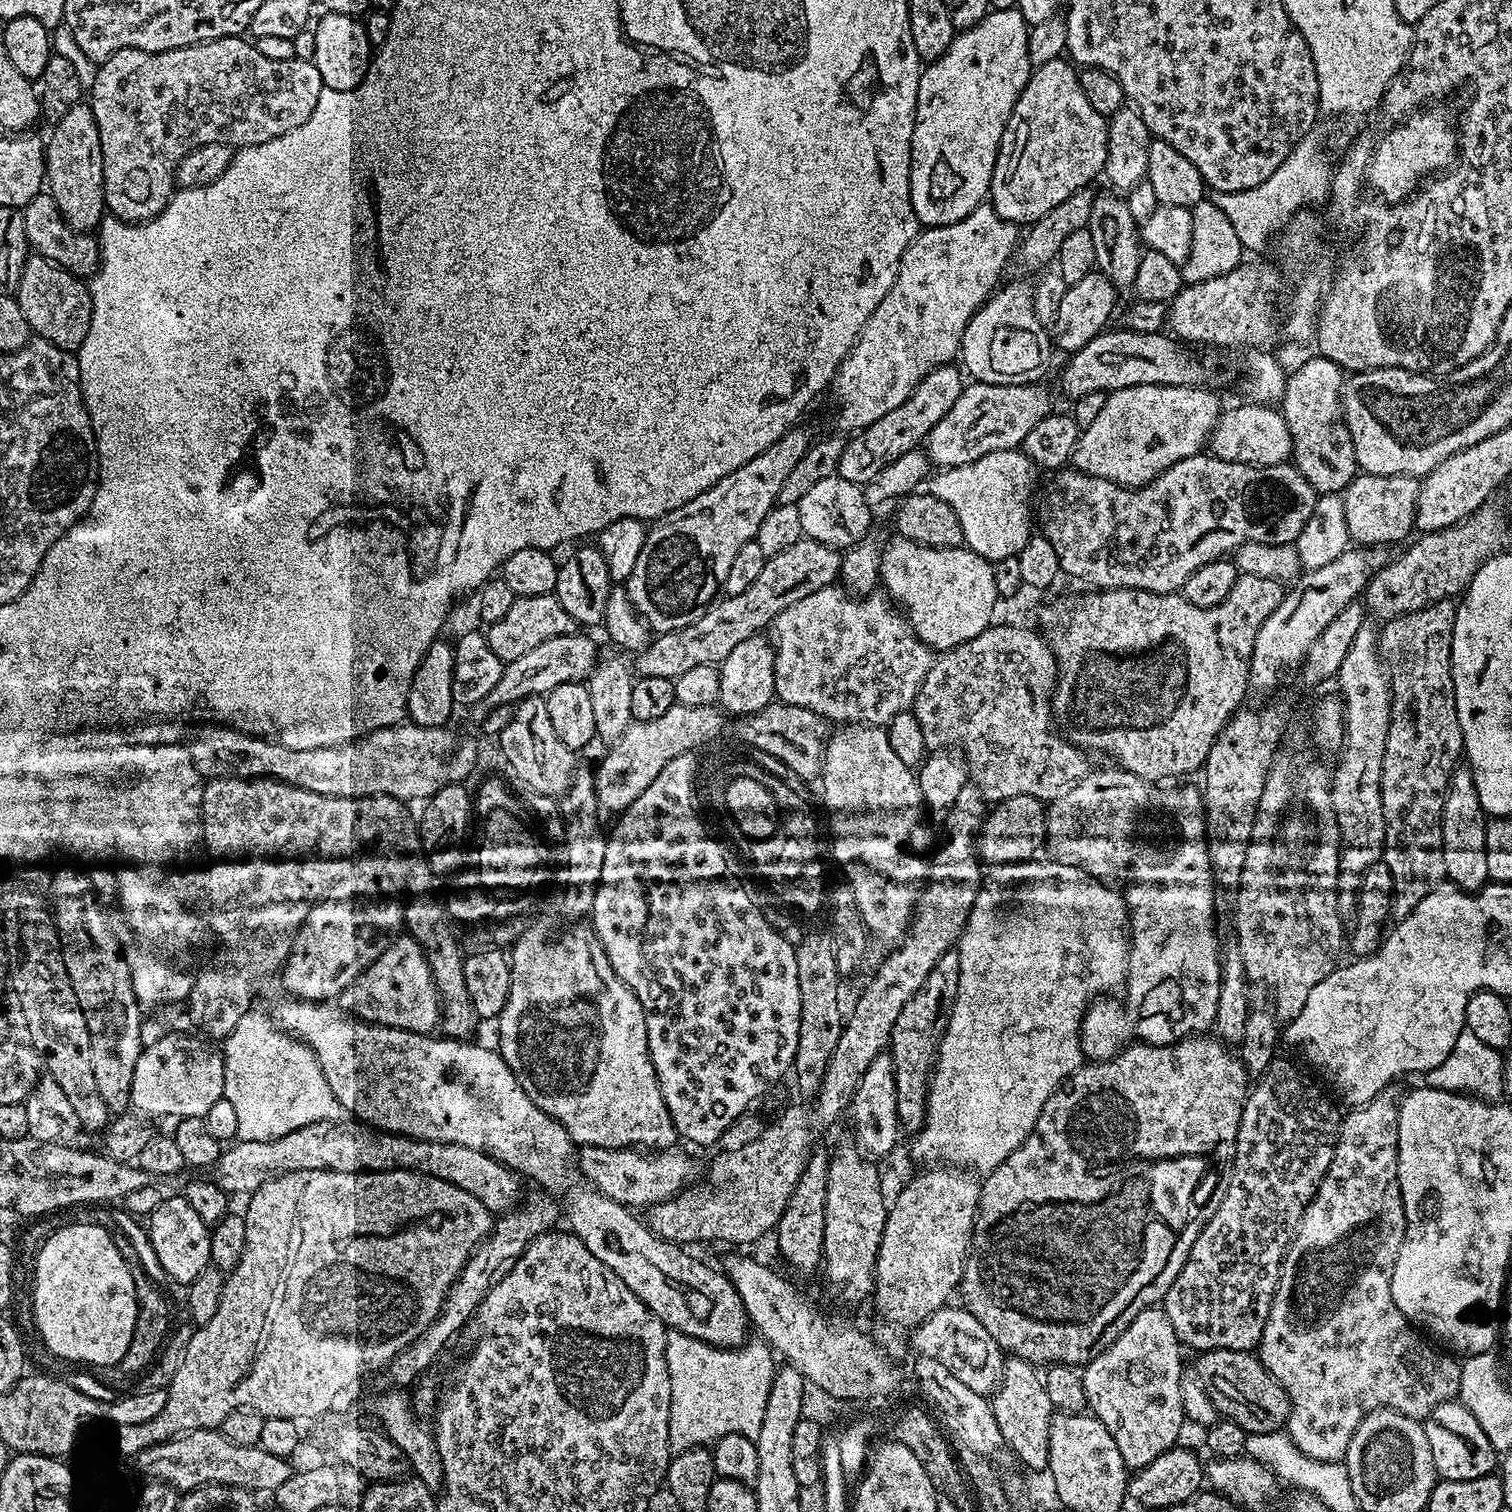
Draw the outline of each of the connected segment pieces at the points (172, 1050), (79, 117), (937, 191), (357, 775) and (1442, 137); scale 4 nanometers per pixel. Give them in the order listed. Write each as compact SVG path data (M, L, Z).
M168 1032L156 1041L145 1043L140 1051L138 1066L134 1066L134 1086L132 1087L131 1107L141 1117L172 1116L183 1118L185 1116L207 1117L208 1111L224 1100L224 1058L219 1051L211 1048L213 1045L199 1035L187 1036L184 1032Z
M87 103L75 104L61 120L51 125L52 133L46 136L46 188L51 192L58 206L60 216L74 230L91 233L99 229L101 220L106 215L104 206L104 175L102 174L102 138L98 138L98 126L94 122L94 114Z
M1016 7L997 8L989 11L988 15L982 18L982 22L978 22L972 28L957 31L956 37L952 39L946 50L946 54L942 54L942 58L931 61L921 71L920 81L918 82L918 98L916 99L916 117L914 118L914 130L912 131L912 181L910 182L910 198L914 206L914 214L921 225L937 228L938 226L953 224L962 218L966 218L966 214L973 212L979 204L985 203L992 186L992 171L1002 142L1002 134L1006 130L1010 114L1014 110L1029 76L1032 75L1033 66L1028 57L1029 27L1030 25L1024 21L1022 14Z
M401 722L389 728L379 728L367 732L350 742L342 742L334 746L322 746L314 750L290 750L290 746L282 746L274 740L263 736L251 736L249 732L239 732L226 724L203 723L195 729L192 741L187 741L188 757L198 770L201 778L218 776L237 776L247 780L266 778L281 780L290 786L298 786L310 790L314 794L326 794L338 798L362 798L363 796L392 796L396 800L412 802L412 800L427 801L442 786L463 781L463 776L472 776L476 762L477 745L460 744L456 748L456 736L451 727L427 728L411 722Z
M1432 110L1413 111L1392 126L1381 140L1375 141L1366 180L1385 196L1385 201L1407 200L1421 187L1420 176L1431 177L1443 173L1452 167L1458 155L1457 129L1448 125L1448 120L1442 113L1428 111Z

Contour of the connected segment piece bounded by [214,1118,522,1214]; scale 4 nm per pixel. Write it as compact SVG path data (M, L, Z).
M355 1119L327 1120L302 1126L302 1130L290 1130L282 1138L266 1142L250 1142L237 1139L233 1148L221 1151L214 1169L214 1183L227 1194L244 1192L251 1194L264 1182L291 1171L337 1172L417 1172L433 1176L442 1182L450 1182L478 1198L493 1214L512 1211L521 1203L521 1177L514 1169L501 1164L485 1152L470 1150L470 1146L458 1146L446 1142L412 1140L393 1132L379 1131Z

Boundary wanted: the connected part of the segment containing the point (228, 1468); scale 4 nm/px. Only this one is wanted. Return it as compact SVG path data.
M200 1428L197 1432L186 1432L175 1440L167 1440L164 1444L156 1444L153 1448L148 1448L134 1460L134 1464L137 1464L148 1475L148 1478L162 1480L177 1490L191 1490L206 1484L229 1484L235 1488L247 1488L256 1494L275 1493L276 1488L282 1486L282 1482L286 1482L286 1478L292 1476L294 1471L292 1463L291 1459L283 1460L274 1454L266 1454L266 1450L254 1444L238 1446L230 1442L230 1438L226 1438L223 1431L215 1428Z

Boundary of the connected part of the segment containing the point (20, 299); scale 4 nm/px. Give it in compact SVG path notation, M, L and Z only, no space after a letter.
M32 254L22 266L22 278L14 295L18 306L22 306L22 314L26 314L29 329L39 339L49 340L67 352L79 353L92 321L92 294L81 277L58 266L50 258Z

